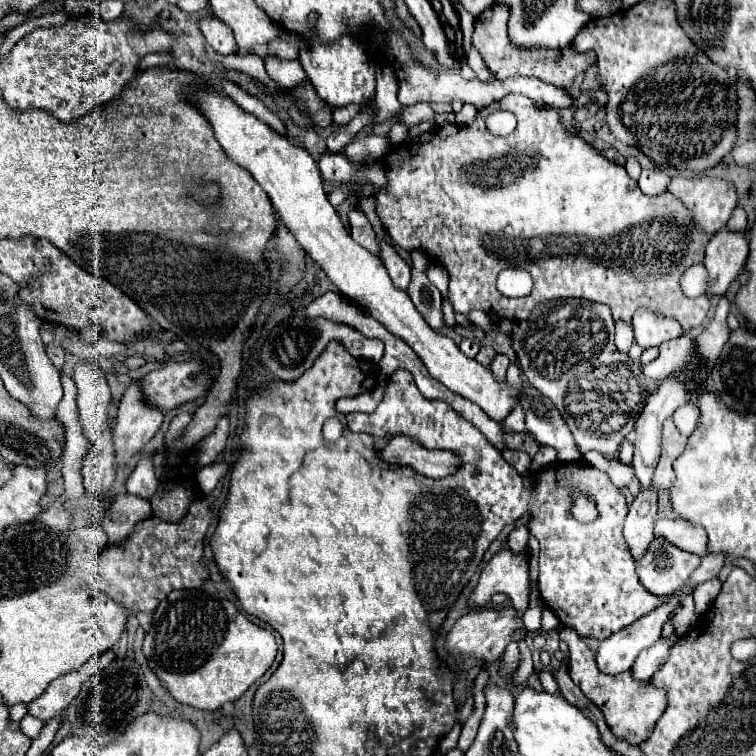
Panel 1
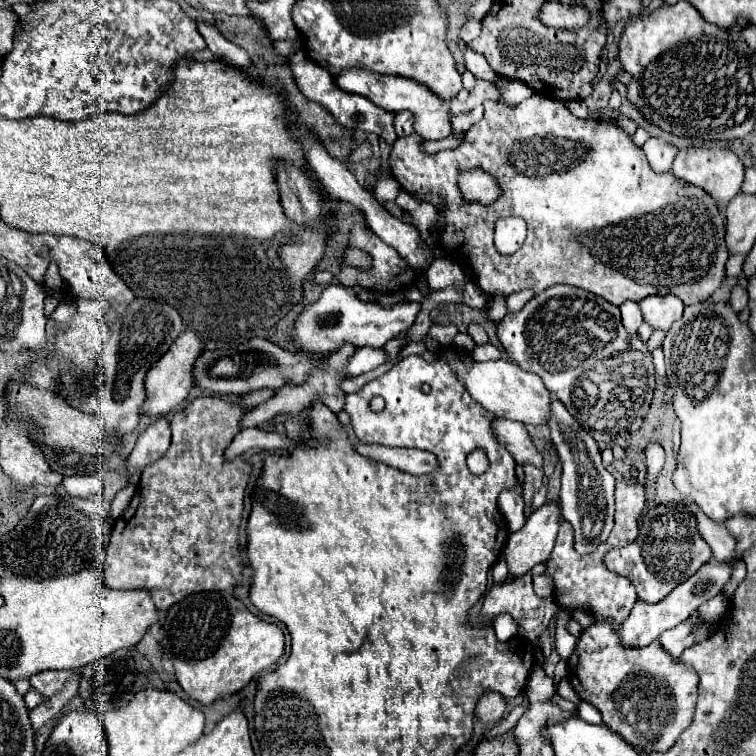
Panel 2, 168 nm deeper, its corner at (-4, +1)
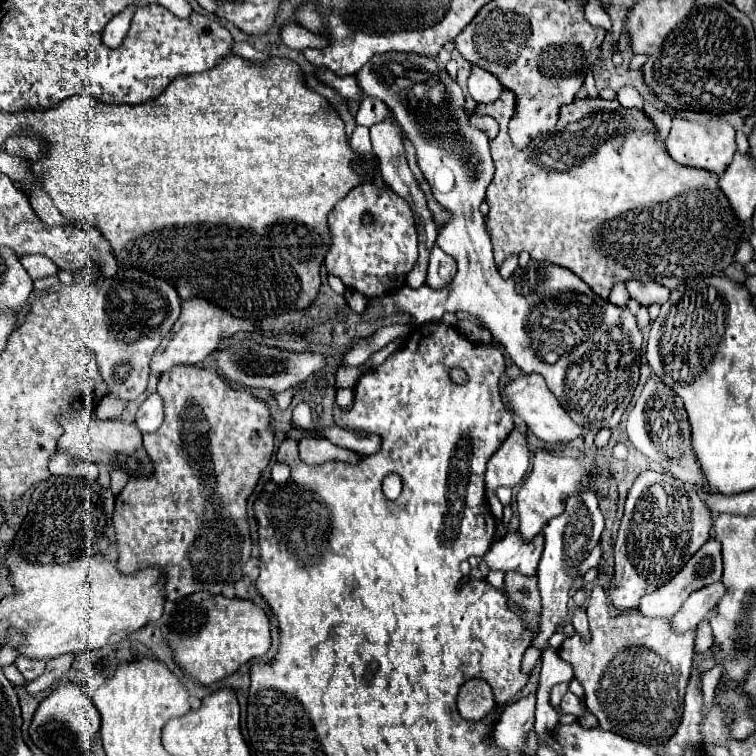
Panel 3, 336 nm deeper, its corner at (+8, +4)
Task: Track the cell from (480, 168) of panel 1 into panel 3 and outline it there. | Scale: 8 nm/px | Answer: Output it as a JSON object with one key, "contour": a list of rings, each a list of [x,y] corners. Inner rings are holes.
{"contour":[[[504,91],[502,97],[496,103],[478,105],[474,111],[470,111],[470,115],[488,115],[488,117],[494,117],[500,123],[498,137],[494,141],[490,141],[490,153],[492,153],[492,159],[494,159],[494,165],[496,165],[496,177],[492,179],[492,183],[490,183],[490,187],[486,191],[486,203],[490,205],[490,211],[486,215],[486,231],[488,231],[488,235],[492,239],[494,259],[496,259],[498,267],[510,255],[520,255],[522,251],[528,251],[532,261],[556,263],[558,267],[570,269],[596,295],[608,299],[608,295],[610,295],[610,291],[612,291],[612,287],[616,283],[626,283],[626,281],[632,281],[632,279],[636,279],[636,281],[656,281],[656,283],[660,283],[660,285],[664,285],[664,287],[668,287],[672,291],[672,289],[684,285],[688,279],[694,279],[694,277],[716,277],[732,263],[736,245],[744,237],[744,229],[736,221],[732,209],[728,207],[728,201],[726,201],[724,193],[718,187],[718,175],[714,175],[710,171],[704,171],[704,169],[692,169],[692,167],[678,165],[668,155],[666,147],[656,143],[654,125],[646,119],[646,115],[642,111],[624,109],[618,101],[604,101],[600,97],[576,99],[570,105],[560,107],[558,123],[554,127],[556,131],[550,131],[546,135],[540,135],[540,137],[532,139],[526,149],[514,147],[514,143],[512,143],[512,139],[508,135],[508,123],[514,117],[514,111],[516,111],[516,95],[512,95],[512,91]]]}

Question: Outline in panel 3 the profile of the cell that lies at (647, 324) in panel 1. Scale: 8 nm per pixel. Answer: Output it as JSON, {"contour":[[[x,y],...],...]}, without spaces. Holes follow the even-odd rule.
{"contour":[[[628,281],[626,289],[632,299],[636,299],[640,305],[650,307],[650,305],[664,305],[670,299],[670,291],[664,285],[652,283],[652,281]]]}

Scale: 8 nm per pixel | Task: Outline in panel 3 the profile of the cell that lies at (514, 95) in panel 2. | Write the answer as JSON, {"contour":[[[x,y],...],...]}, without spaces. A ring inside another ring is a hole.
{"contour":[[[472,65],[470,77],[468,77],[468,95],[476,103],[484,103],[484,105],[492,103],[502,93],[504,93],[504,87],[500,87],[500,81],[492,73],[488,73],[488,71]]]}

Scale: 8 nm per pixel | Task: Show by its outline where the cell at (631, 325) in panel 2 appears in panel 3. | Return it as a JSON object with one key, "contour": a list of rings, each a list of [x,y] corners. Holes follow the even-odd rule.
{"contour":[[[616,283],[616,287],[612,289],[612,293],[610,293],[610,297],[608,297],[608,301],[610,301],[612,305],[616,305],[616,307],[626,307],[628,299],[630,299],[630,295],[628,295],[624,283]]]}

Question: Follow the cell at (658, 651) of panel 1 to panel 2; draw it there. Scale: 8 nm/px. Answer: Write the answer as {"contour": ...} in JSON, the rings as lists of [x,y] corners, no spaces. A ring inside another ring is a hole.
{"contour":[[[694,612],[692,618],[684,620],[684,622],[678,624],[676,628],[664,632],[658,640],[662,642],[664,650],[670,650],[672,656],[680,656],[686,648],[690,648],[690,646],[696,642],[692,630],[694,630],[694,626],[698,626],[700,622],[702,622],[702,616],[700,616],[698,612]]]}

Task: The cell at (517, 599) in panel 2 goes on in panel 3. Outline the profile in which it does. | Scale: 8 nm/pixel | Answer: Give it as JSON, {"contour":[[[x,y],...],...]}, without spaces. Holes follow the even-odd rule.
{"contour":[[[508,533],[504,539],[496,541],[486,555],[472,557],[468,563],[472,567],[480,567],[482,563],[486,563],[490,571],[520,573],[526,577],[534,577],[542,555],[542,547],[544,547],[542,533],[528,545],[522,543],[518,533]]]}

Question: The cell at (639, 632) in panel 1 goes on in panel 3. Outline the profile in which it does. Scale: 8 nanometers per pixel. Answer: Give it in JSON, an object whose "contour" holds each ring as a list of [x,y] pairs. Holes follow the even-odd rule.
{"contour":[[[710,539],[710,541],[706,541],[706,545],[700,547],[700,551],[682,567],[682,571],[672,577],[672,581],[668,581],[666,585],[658,587],[656,591],[644,595],[644,597],[640,599],[638,611],[640,611],[640,615],[644,615],[644,617],[664,617],[664,619],[672,619],[672,617],[678,613],[680,605],[688,599],[690,593],[694,593],[694,591],[698,591],[698,589],[702,589],[702,587],[706,587],[706,585],[712,585],[712,583],[720,581],[720,577],[722,577],[720,543],[714,541],[714,539]]]}

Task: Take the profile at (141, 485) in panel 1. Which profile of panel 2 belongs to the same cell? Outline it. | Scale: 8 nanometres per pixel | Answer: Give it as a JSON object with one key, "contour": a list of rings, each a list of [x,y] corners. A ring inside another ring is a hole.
{"contour":[[[166,418],[154,420],[140,436],[130,454],[128,470],[146,468],[156,458],[160,458],[170,446],[170,422]]]}

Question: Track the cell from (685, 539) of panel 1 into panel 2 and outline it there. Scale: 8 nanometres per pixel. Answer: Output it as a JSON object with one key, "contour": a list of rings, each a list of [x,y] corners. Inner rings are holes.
{"contour":[[[696,510],[694,514],[698,518],[698,530],[706,538],[708,546],[712,548],[714,558],[724,560],[724,562],[736,560],[736,538],[730,534],[730,530],[724,524],[710,520],[700,510]]]}

